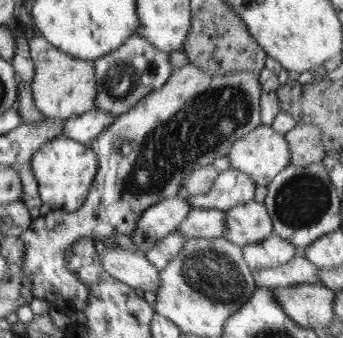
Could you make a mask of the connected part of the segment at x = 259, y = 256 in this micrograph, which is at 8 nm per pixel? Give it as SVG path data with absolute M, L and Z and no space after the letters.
M274 233L259 243L244 245L242 249L243 260L250 270L273 268L290 262L295 255L301 253L301 250L298 250L292 243L281 239Z

